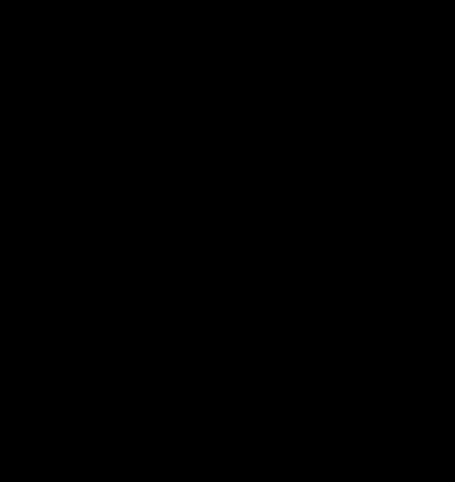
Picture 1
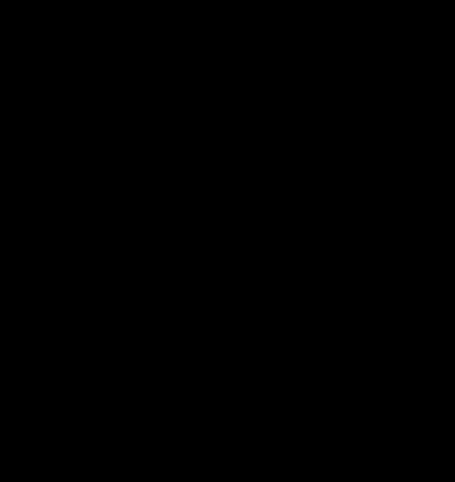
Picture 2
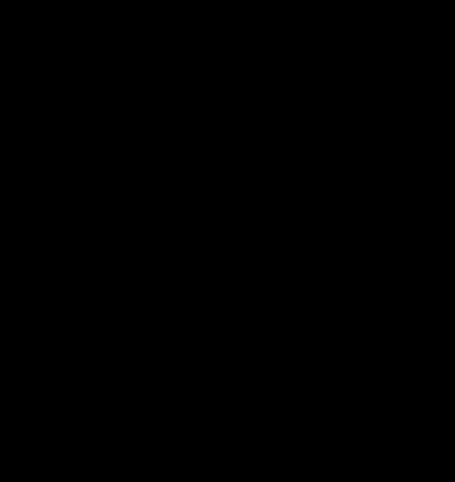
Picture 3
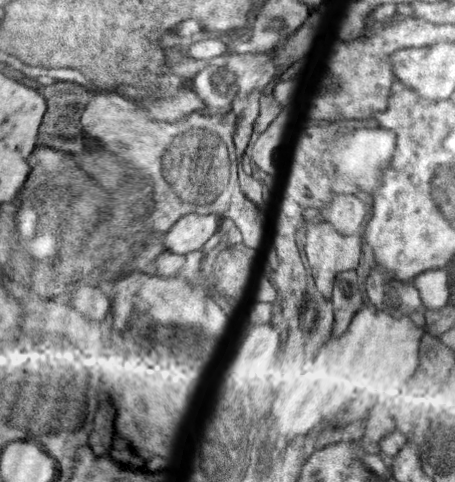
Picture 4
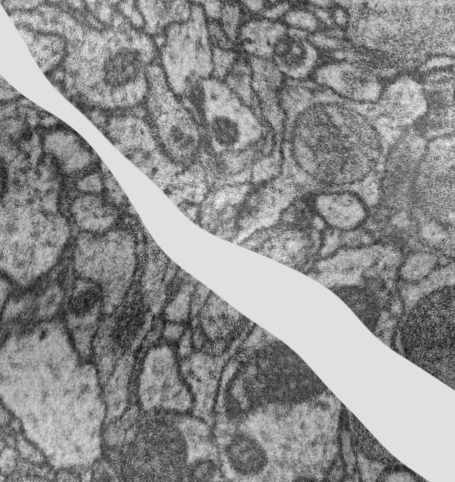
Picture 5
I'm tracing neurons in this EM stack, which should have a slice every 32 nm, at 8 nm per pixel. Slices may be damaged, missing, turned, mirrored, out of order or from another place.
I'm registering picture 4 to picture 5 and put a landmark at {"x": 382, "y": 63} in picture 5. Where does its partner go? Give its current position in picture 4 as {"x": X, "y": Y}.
{"x": 132, "y": 81}

